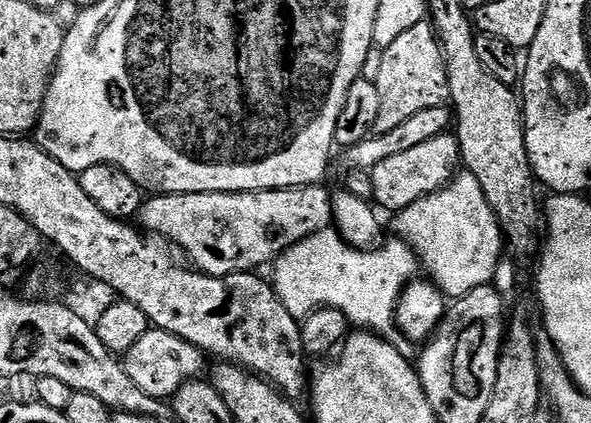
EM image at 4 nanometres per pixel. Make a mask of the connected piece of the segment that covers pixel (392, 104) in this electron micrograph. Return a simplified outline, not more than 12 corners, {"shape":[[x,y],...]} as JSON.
{"shape":[[423,22],[382,49],[380,118],[388,134],[450,99],[446,58]]}

